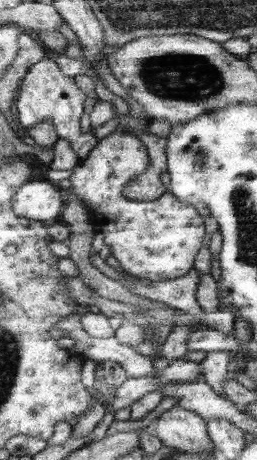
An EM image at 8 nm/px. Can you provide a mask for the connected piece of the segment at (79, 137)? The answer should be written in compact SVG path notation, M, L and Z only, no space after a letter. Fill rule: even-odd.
M49 54L47 57L39 58L23 79L16 99L16 111L20 124L25 128L30 128L45 120L53 120L59 137L68 139L79 161L83 161L88 158L100 140L95 137L92 126L87 132L81 131L85 99L87 95L84 89L79 87L75 78L65 75L65 72L55 63L53 55Z

